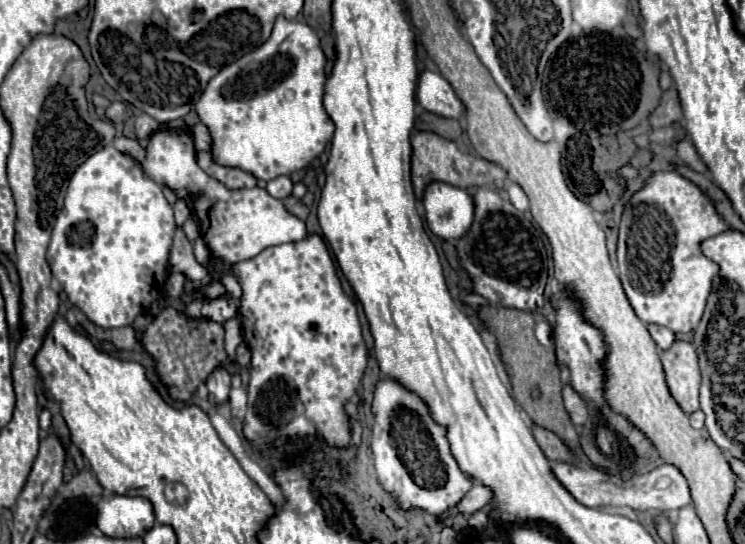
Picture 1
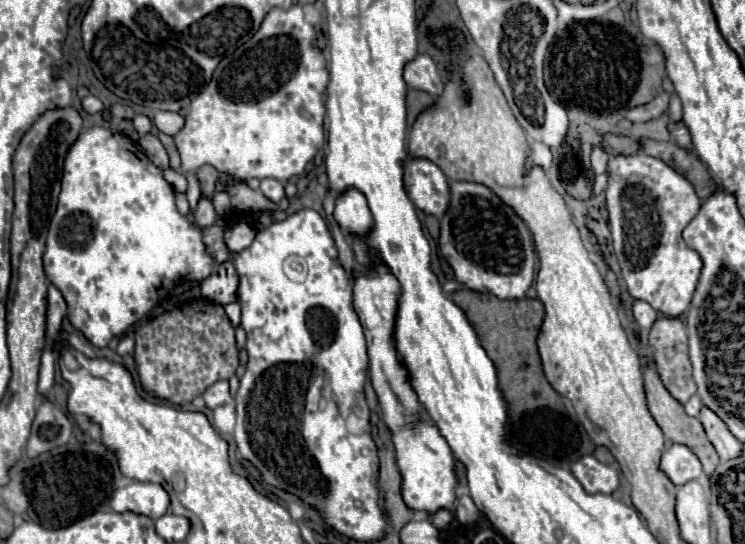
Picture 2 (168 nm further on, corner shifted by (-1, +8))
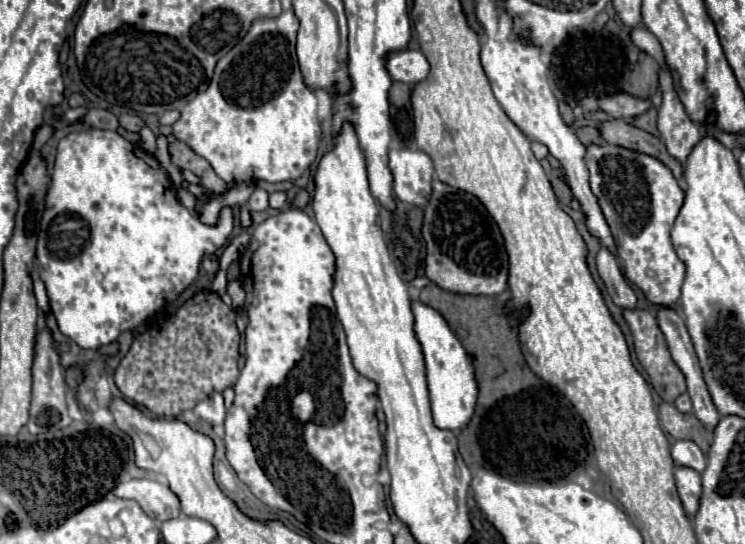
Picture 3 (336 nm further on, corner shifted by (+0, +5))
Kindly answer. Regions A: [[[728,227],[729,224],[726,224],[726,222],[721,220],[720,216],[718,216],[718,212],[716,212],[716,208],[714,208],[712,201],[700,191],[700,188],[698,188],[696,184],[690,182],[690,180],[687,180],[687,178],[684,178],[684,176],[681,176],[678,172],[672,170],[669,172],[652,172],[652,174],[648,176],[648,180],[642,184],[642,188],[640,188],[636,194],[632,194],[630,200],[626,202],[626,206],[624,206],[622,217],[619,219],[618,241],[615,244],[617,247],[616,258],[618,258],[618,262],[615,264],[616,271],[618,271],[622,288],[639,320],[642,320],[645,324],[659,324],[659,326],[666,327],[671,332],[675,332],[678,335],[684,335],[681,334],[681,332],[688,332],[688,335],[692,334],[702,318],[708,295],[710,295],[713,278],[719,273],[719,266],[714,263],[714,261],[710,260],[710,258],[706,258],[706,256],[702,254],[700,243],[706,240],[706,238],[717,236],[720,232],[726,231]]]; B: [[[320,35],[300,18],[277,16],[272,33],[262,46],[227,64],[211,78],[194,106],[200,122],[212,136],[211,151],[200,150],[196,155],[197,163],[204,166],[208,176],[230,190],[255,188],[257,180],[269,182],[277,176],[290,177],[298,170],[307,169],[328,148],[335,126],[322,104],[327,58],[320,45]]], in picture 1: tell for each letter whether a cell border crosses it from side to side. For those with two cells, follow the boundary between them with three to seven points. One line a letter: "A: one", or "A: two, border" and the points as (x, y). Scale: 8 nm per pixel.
A: one
B: two, border (210, 152), (210, 157), (214, 162), (247, 171), (257, 179)

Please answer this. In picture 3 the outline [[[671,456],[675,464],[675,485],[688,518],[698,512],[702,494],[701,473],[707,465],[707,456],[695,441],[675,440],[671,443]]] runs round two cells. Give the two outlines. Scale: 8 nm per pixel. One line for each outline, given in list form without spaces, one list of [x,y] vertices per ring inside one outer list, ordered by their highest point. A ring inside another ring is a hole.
[[[672,441],[671,456],[675,466],[691,467],[698,471],[698,473],[702,473],[707,465],[707,456],[695,441]]]
[[[675,466],[675,485],[688,518],[693,519],[698,512],[702,494],[701,473],[691,467]]]

